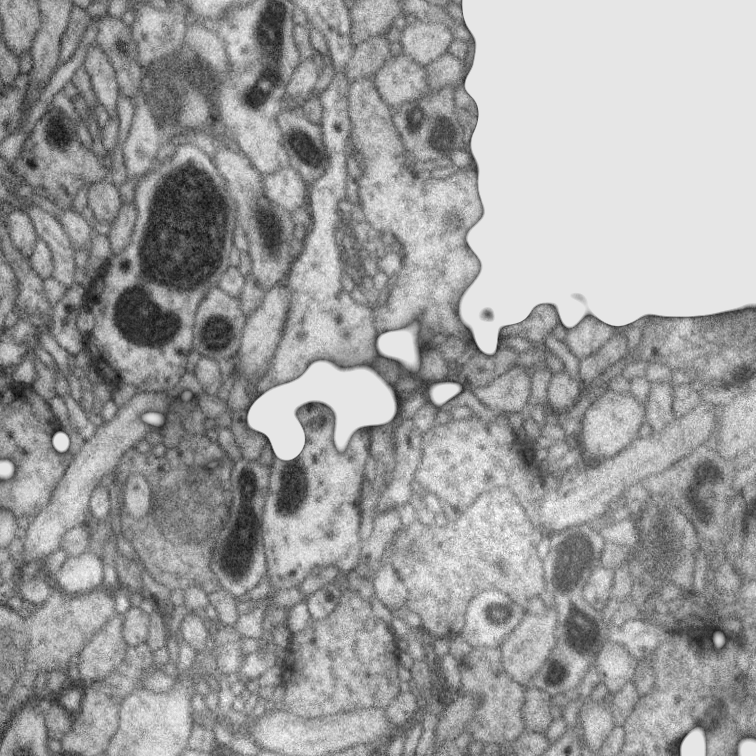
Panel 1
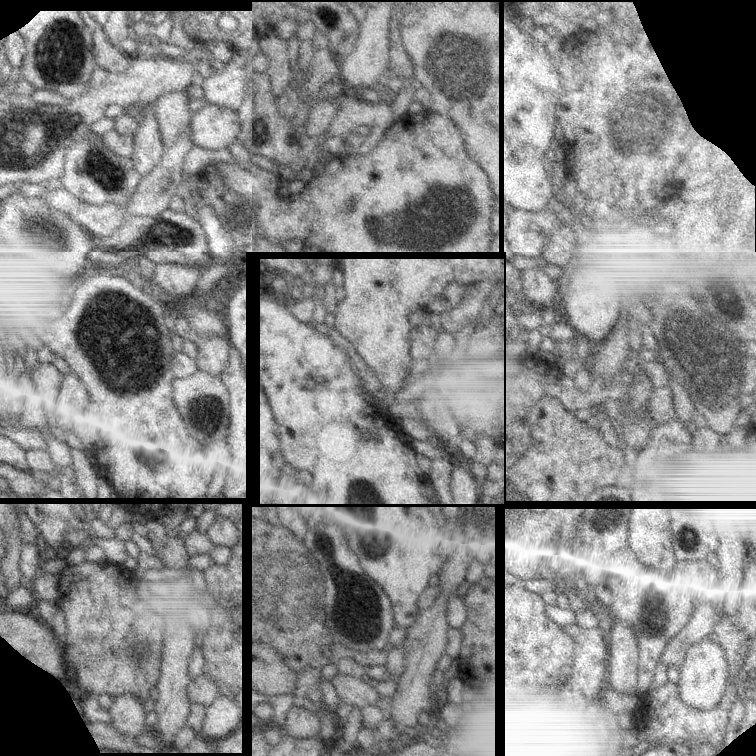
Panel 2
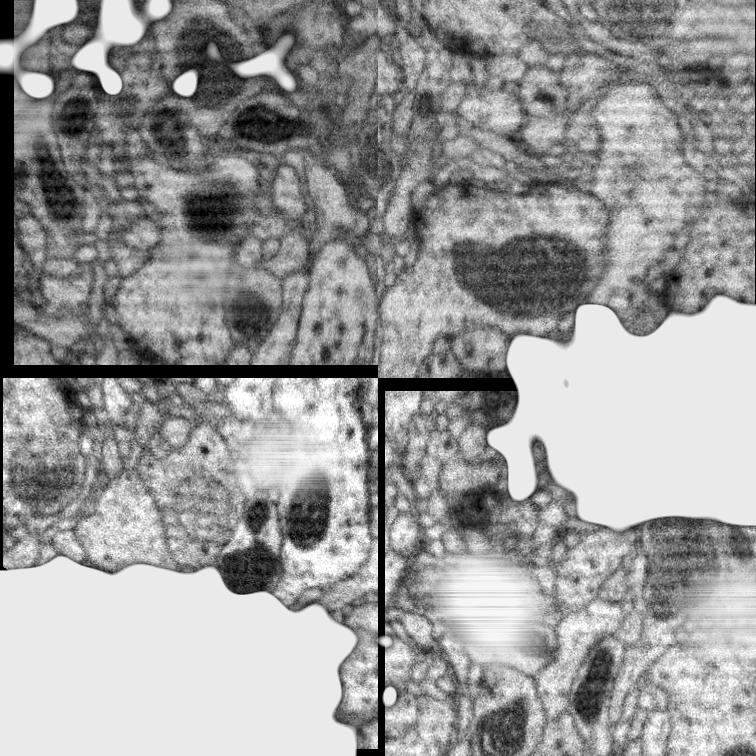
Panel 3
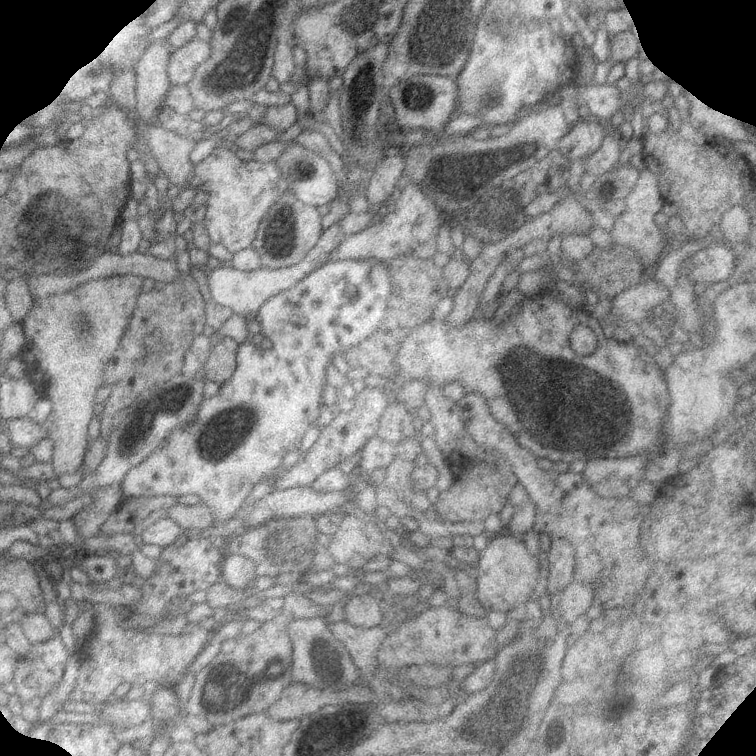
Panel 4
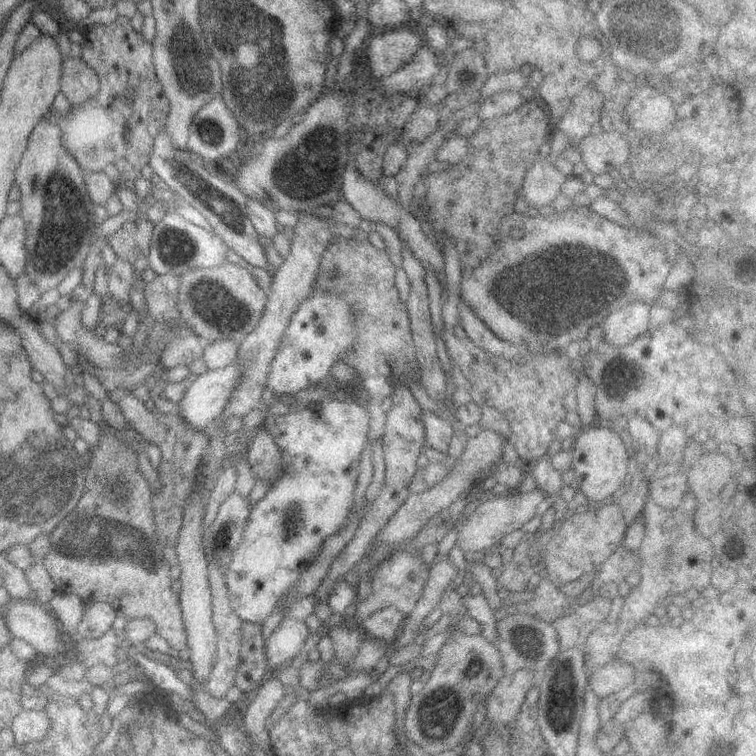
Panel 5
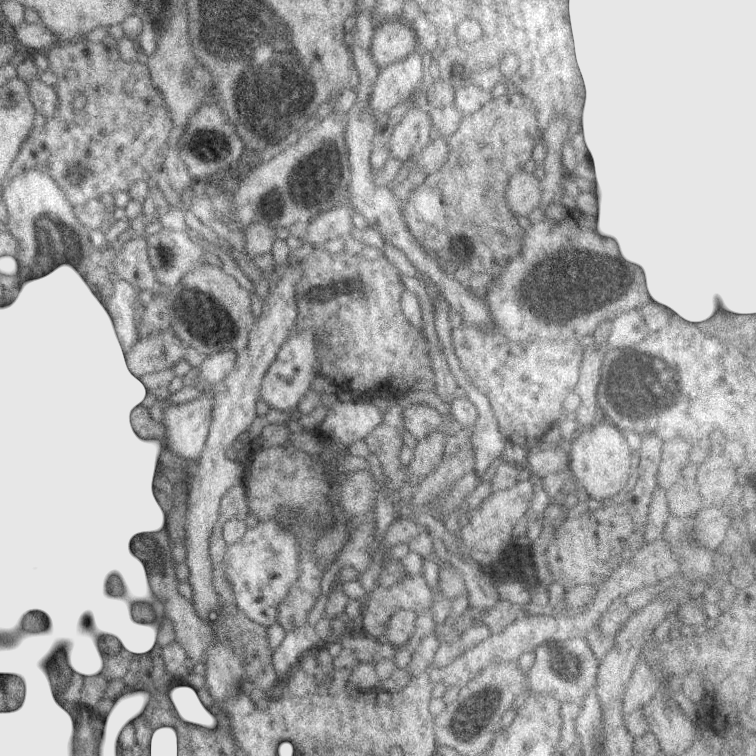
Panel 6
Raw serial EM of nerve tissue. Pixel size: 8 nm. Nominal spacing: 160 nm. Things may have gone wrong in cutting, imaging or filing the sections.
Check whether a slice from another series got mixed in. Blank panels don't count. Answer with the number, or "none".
none

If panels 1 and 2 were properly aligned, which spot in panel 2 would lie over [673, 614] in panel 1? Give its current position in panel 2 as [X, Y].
[749, 414]

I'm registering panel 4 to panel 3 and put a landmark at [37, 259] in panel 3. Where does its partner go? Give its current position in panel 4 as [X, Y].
[185, 79]

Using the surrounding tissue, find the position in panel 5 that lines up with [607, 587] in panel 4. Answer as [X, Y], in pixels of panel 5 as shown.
[689, 402]

